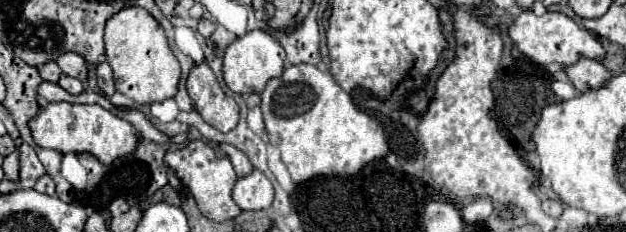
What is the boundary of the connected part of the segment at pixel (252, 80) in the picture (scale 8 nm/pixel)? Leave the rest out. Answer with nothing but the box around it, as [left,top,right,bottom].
[223,29,285,95]

